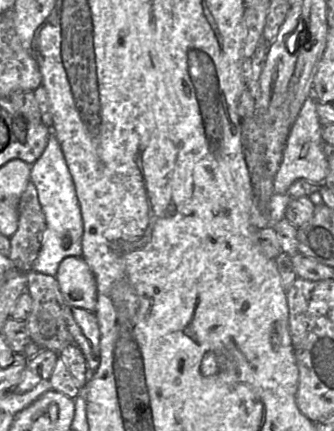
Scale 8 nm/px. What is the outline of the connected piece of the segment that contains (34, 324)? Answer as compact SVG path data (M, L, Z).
M31 270L27 273L27 279L27 291L31 295L33 304L29 317L24 321L31 342L25 347L22 354L28 360L38 354L41 349L51 350L60 355L65 347L68 345L75 345L65 319L65 310L69 305L65 302L58 281L54 276L45 275Z

